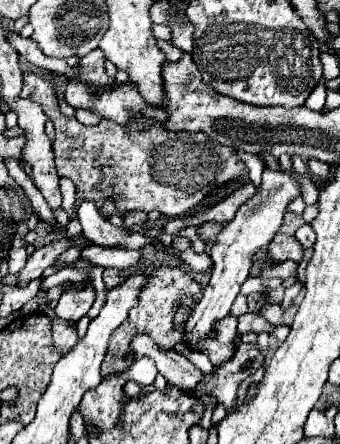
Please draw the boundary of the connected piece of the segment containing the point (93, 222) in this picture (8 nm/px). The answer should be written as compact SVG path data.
M83 200L77 206L77 218L83 226L83 232L93 244L99 246L111 246L111 248L121 248L121 250L139 250L145 244L153 244L153 238L137 234L137 232L127 232L125 228L115 228L109 220L105 220L95 202Z

